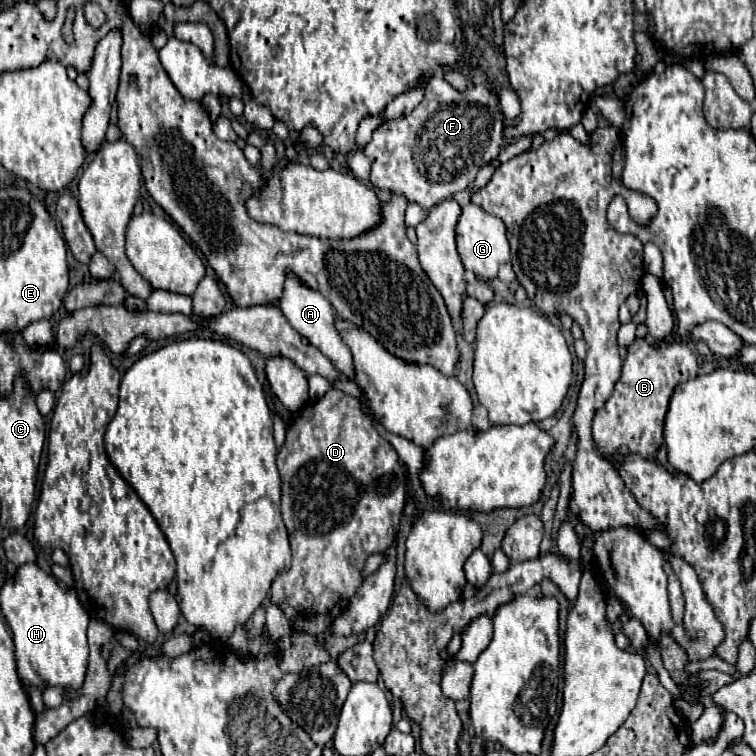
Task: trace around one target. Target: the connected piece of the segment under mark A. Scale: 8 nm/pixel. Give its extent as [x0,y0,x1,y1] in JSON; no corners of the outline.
[279,271,353,379]

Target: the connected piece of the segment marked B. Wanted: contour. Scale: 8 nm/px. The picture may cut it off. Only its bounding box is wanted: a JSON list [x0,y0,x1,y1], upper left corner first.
[593,339,699,465]

